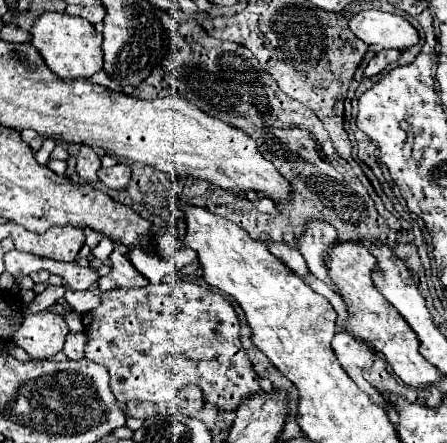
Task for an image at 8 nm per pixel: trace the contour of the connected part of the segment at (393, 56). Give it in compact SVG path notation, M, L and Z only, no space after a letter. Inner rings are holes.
M380 50L380 52L374 54L374 58L368 62L364 74L366 74L366 76L376 76L376 74L380 74L388 64L396 62L398 56L400 56L400 50Z

